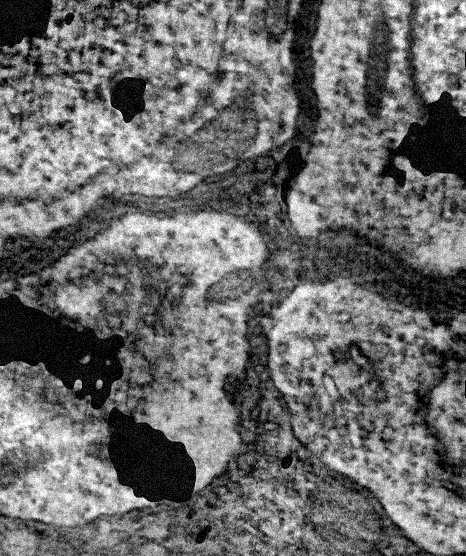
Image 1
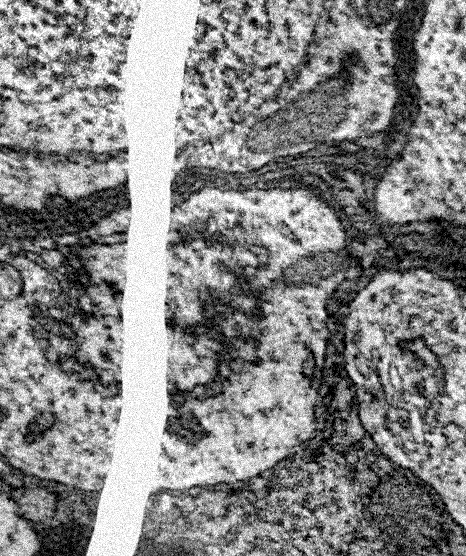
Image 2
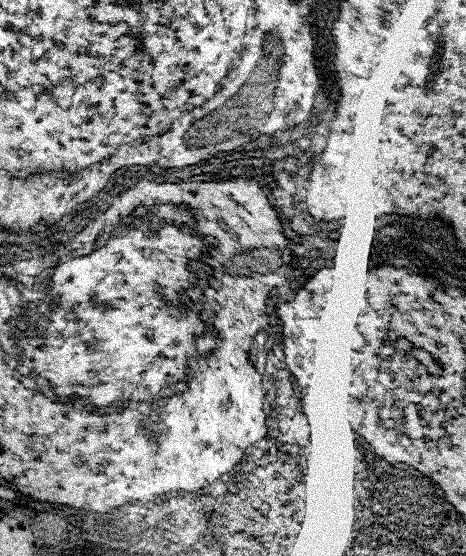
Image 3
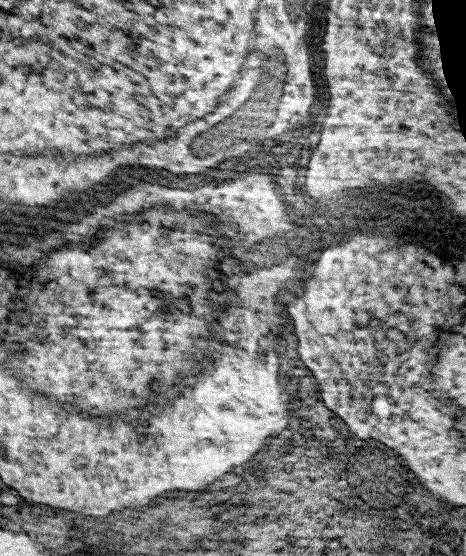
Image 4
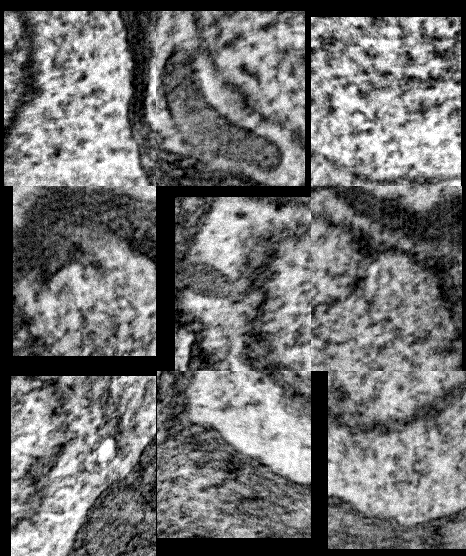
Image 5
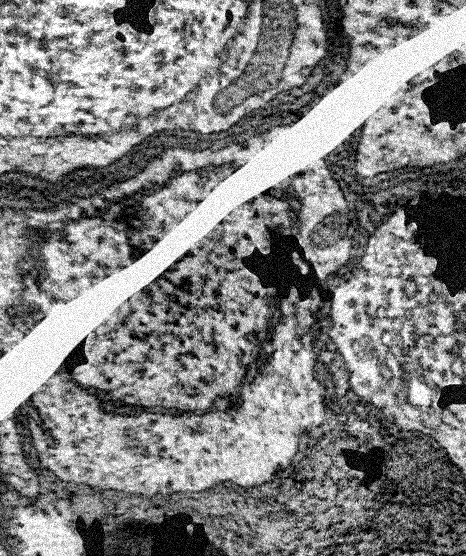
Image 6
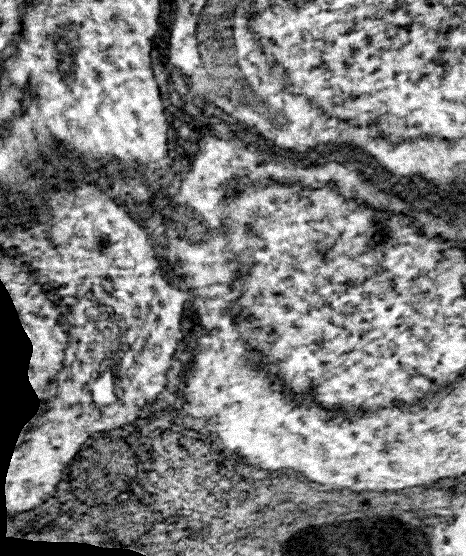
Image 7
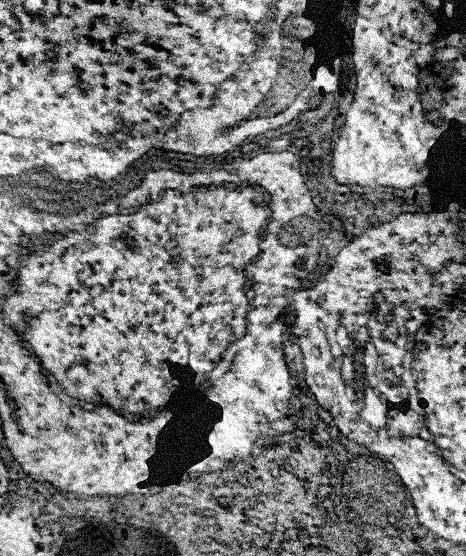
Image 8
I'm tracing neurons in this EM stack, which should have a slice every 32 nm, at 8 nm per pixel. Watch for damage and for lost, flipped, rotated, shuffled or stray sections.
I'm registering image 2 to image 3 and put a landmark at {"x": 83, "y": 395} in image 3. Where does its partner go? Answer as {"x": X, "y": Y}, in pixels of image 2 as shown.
{"x": 90, "y": 377}

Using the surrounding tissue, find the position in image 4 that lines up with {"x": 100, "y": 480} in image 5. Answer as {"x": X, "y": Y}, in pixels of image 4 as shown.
{"x": 386, "y": 433}

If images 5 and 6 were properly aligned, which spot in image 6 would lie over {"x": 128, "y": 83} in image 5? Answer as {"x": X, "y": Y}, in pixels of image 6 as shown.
{"x": 349, "y": 15}

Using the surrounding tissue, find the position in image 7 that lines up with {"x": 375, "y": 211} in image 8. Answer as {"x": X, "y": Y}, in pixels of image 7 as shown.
{"x": 121, "y": 185}

